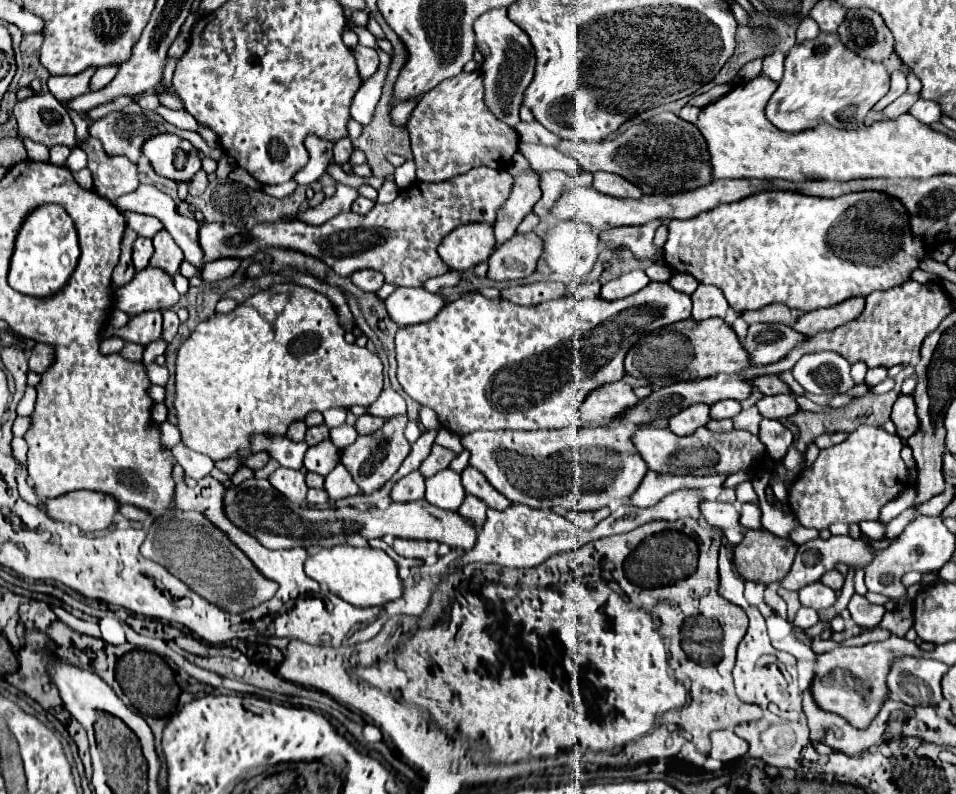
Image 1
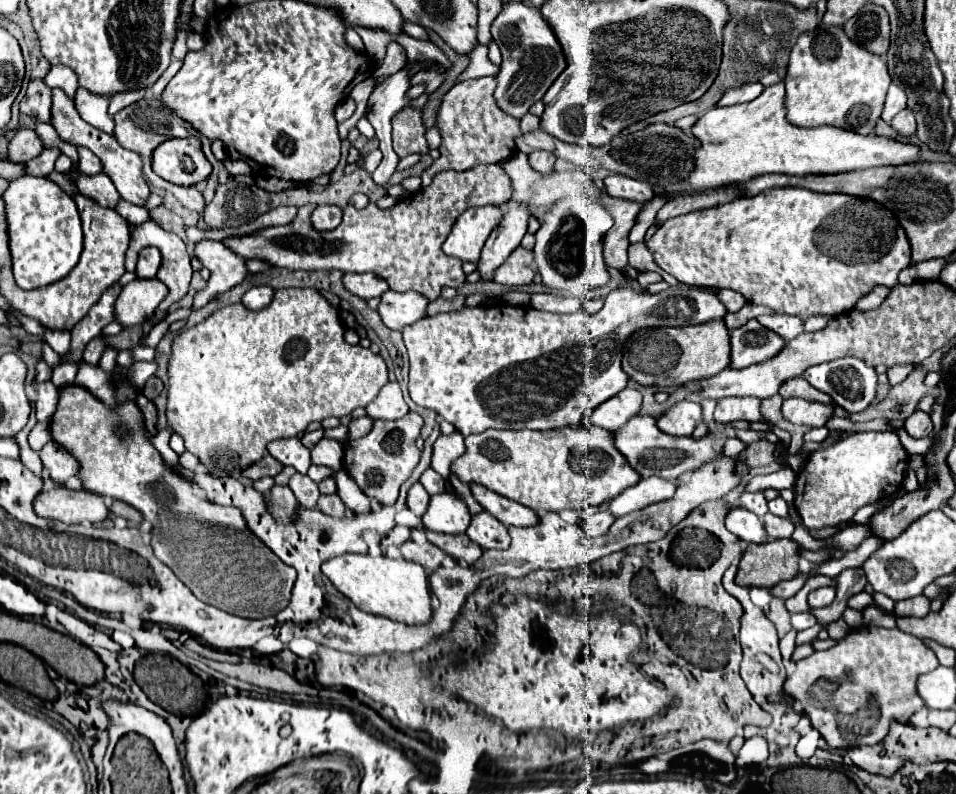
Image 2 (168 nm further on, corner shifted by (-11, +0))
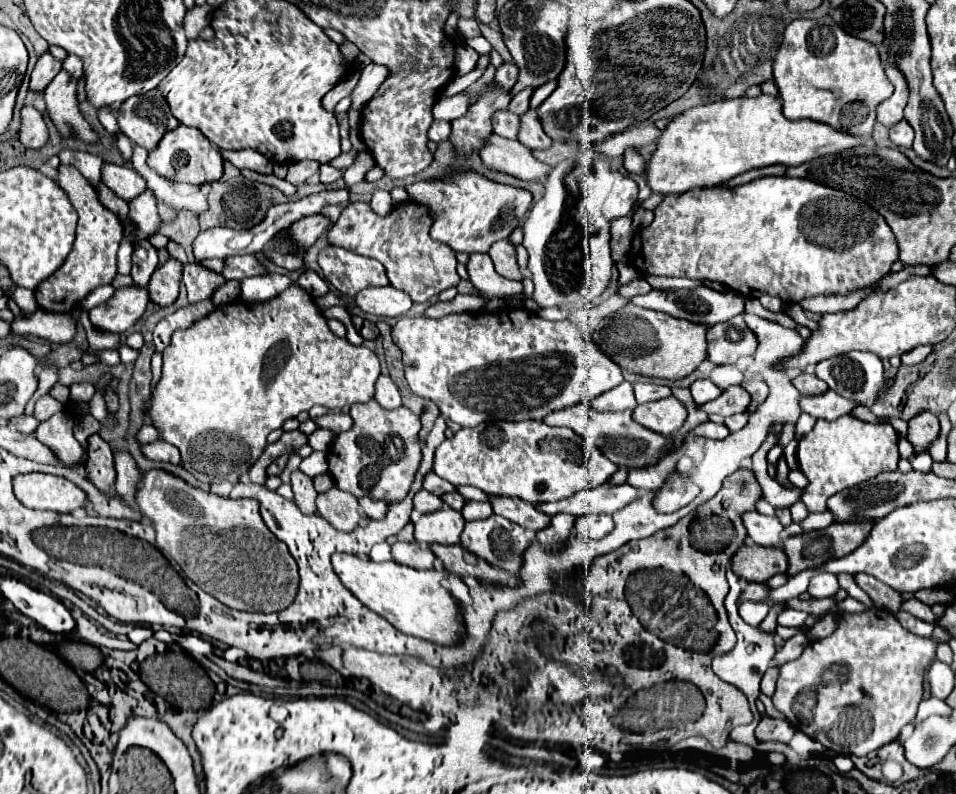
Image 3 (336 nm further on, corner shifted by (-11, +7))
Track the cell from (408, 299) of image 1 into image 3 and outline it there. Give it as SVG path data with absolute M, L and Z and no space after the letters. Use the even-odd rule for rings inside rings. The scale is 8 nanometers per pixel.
M391 285L385 287L368 287L354 297L356 305L366 313L380 317L398 317L408 313L412 307L410 296Z

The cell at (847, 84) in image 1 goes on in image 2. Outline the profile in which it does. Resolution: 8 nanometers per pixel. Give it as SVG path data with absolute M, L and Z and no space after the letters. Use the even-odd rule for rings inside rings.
M826 26L812 32L800 34L794 48L790 50L788 68L786 68L786 108L788 108L788 122L802 128L814 128L814 126L838 126L844 130L854 130L858 134L872 134L874 126L882 114L886 92L890 86L890 74L886 68L886 62L882 56L876 56L872 52L866 52L858 44L854 44L842 30L842 26Z

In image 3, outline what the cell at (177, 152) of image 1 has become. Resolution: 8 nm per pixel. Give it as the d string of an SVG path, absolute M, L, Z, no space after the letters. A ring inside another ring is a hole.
M180 125L174 131L168 131L158 147L154 151L150 151L148 155L148 165L160 173L166 179L178 181L178 183L190 183L190 185L202 185L202 183L210 183L222 177L222 155L220 151L210 147L210 141L206 137L202 137L202 133L198 133L198 129L190 129Z

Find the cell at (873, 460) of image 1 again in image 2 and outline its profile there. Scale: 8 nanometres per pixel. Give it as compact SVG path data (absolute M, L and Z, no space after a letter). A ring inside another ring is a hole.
M838 430L836 434L840 434L840 438L834 444L824 444L808 454L802 472L796 476L794 506L808 528L838 526L840 522L846 522L864 504L896 494L906 474L908 452L894 432L856 434Z

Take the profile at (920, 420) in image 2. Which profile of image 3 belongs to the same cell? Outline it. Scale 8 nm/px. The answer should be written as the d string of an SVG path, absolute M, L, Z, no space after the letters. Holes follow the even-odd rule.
M918 413L910 423L908 423L908 441L914 445L916 453L926 451L928 445L938 437L940 425L938 417L932 413Z

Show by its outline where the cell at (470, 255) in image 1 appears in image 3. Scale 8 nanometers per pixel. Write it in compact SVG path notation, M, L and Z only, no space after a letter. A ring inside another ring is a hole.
M460 173L434 181L420 181L406 185L406 193L412 201L430 207L434 213L434 225L430 235L452 247L456 253L476 253L488 251L494 241L506 239L514 227L524 221L526 211L530 209L532 195L524 189L516 189L510 185L500 185L484 179L476 173Z

